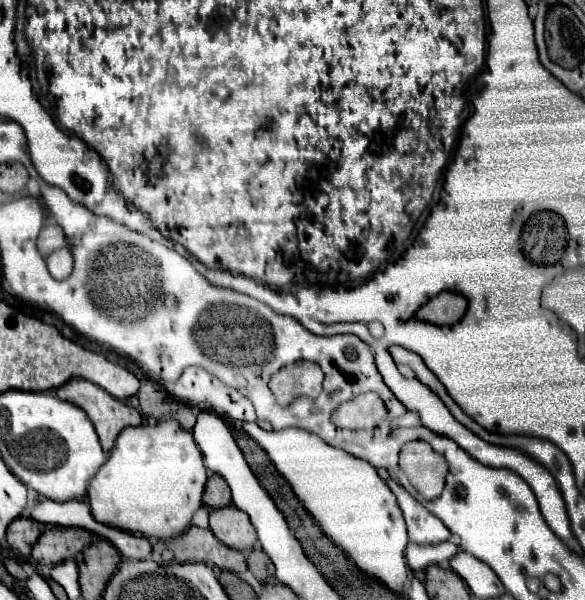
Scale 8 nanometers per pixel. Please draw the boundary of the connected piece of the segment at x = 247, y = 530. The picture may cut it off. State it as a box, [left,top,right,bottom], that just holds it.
[209,505,257,551]

